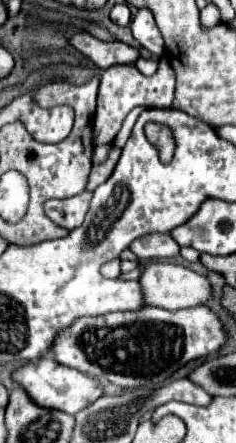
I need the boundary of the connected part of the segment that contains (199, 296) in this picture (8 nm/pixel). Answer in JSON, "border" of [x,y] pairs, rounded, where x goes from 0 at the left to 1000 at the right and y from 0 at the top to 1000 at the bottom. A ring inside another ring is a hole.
{"border":[[[627,591],[610,596],[610,614],[593,623],[593,650],[610,659],[610,686],[703,695],[703,700],[754,700],[797,691],[864,686],[890,673],[890,641],[864,623],[814,614],[805,605],[720,596],[720,591]]]}

